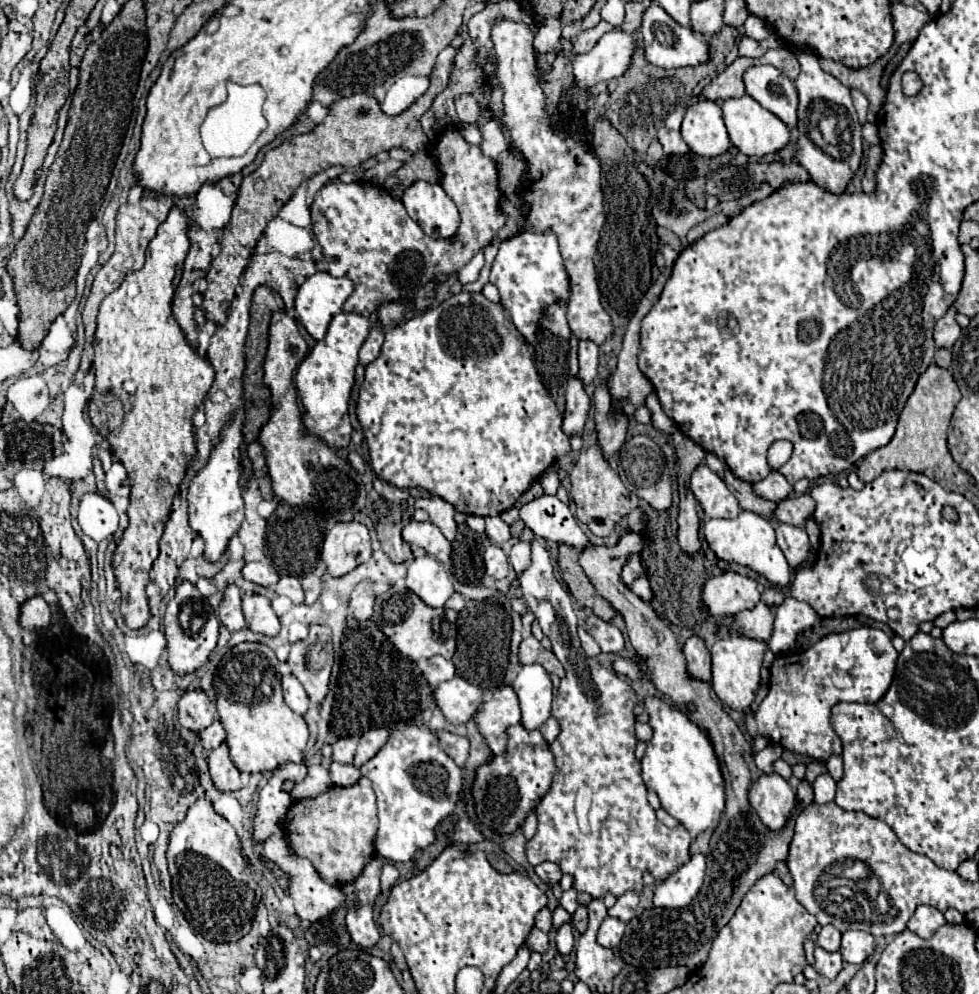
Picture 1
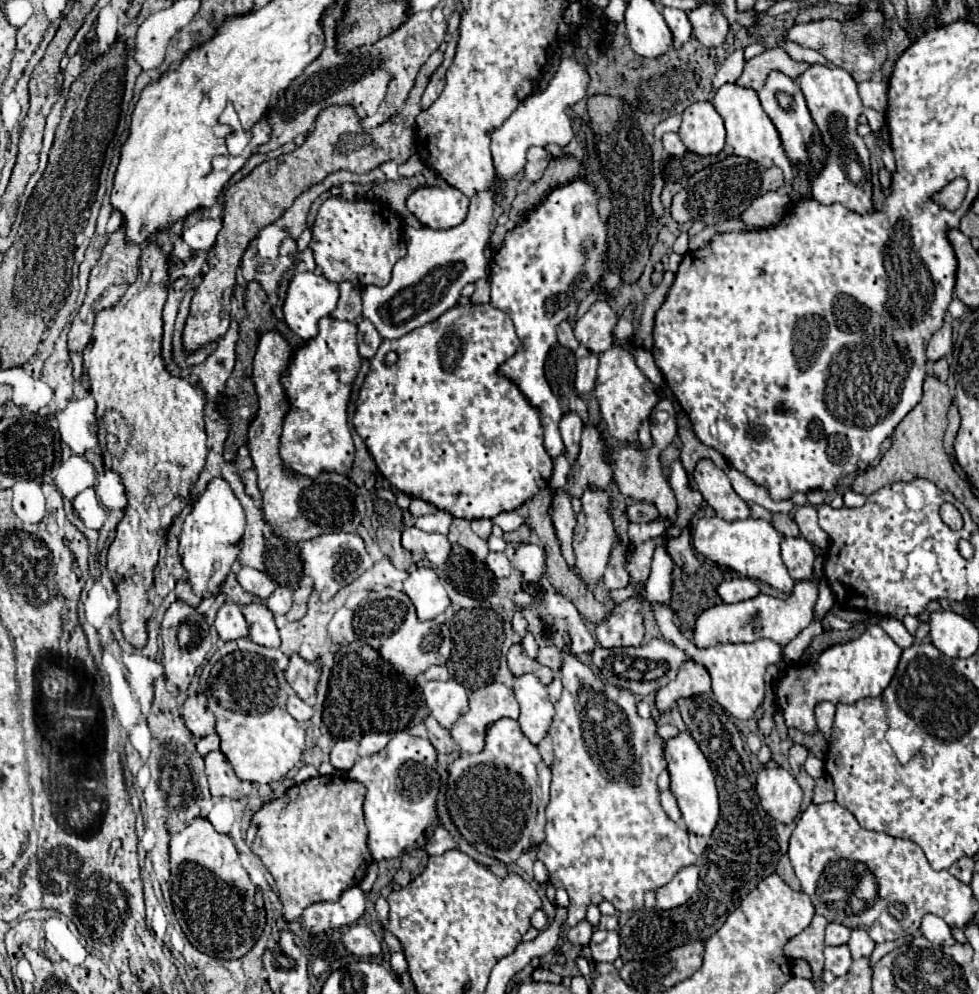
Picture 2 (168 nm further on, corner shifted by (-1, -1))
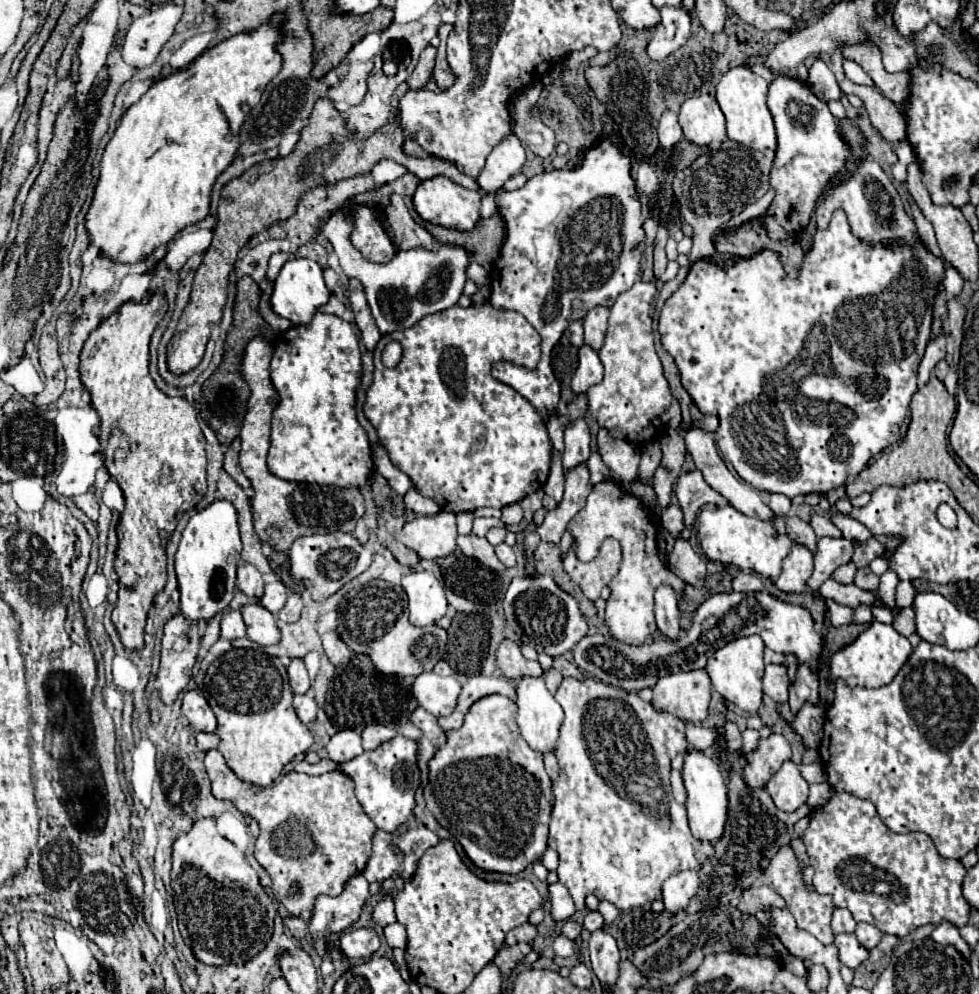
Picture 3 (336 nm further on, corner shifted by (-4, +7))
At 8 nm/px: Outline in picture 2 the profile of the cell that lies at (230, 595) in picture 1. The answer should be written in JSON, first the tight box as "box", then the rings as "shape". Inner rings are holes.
{"box":[215,600,249,642],"shape":[[[227,600],[221,610],[217,612],[217,618],[215,618],[215,630],[219,634],[221,640],[229,642],[229,640],[237,640],[237,638],[245,638],[249,628],[247,628],[247,622],[243,618],[243,612],[241,612],[241,606],[233,604],[231,600]]]}

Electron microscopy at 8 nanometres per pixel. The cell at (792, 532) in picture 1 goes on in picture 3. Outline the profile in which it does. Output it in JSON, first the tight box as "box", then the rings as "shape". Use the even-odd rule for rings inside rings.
{"box":[776,544,812,592],"shape":[[[794,544],[790,554],[784,558],[782,574],[776,578],[776,586],[784,592],[806,592],[806,580],[812,574],[812,552],[802,546]]]}

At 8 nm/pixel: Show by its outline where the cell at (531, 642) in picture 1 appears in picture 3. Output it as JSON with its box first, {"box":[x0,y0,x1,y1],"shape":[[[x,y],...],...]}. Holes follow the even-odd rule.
{"box":[496,640,544,680],"shape":[[[504,640],[496,652],[498,670],[510,678],[518,680],[522,676],[542,676],[544,670],[538,660],[526,660],[520,652],[520,646],[514,640]]]}

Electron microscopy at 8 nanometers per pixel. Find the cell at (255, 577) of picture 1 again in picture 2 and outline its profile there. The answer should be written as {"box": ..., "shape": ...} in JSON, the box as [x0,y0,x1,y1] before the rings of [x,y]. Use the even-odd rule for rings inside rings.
{"box":[237,566,275,600],"shape":[[[243,566],[239,572],[237,572],[237,582],[241,584],[241,588],[261,600],[269,598],[271,592],[275,590],[275,582],[261,570],[255,570],[255,568],[249,568],[249,566]]]}

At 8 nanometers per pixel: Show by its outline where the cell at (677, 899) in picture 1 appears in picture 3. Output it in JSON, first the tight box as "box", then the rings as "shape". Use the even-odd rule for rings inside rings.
{"box":[662,870,698,914],"shape":[[[684,870],[676,876],[670,876],[664,884],[662,884],[662,900],[668,912],[678,914],[684,912],[690,898],[698,892],[698,872],[696,870]]]}

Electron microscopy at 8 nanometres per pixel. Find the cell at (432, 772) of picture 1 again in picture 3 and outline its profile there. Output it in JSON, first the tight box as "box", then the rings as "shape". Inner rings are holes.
{"box":[338,734,420,832],"shape":[[[398,734],[396,738],[384,742],[376,750],[368,750],[350,762],[338,766],[356,784],[356,798],[362,808],[376,824],[378,830],[396,832],[398,826],[414,818],[414,794],[420,788],[420,768],[418,768],[418,742]]]}

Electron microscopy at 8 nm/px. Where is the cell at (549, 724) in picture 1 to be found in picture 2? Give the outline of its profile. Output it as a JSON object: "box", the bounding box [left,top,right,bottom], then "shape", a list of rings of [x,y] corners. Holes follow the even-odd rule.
{"box":[538,734,553,768],"shape":[[[549,734],[543,738],[541,744],[538,744],[539,754],[543,758],[543,762],[551,768],[551,762],[553,762],[553,743]]]}

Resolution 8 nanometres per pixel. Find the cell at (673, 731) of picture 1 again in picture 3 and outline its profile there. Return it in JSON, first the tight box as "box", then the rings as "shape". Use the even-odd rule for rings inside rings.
{"box":[680,746,726,842],"shape":[[[690,746],[684,752],[684,766],[680,772],[688,792],[686,810],[688,810],[688,824],[692,834],[698,840],[716,842],[722,836],[722,830],[726,824],[726,784],[724,784],[724,774],[720,772],[720,766],[712,756],[708,756],[708,752],[700,752]]]}

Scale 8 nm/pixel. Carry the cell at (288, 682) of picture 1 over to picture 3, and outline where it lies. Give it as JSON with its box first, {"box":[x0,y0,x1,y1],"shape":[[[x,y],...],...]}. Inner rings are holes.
{"box":[294,694,316,724],"shape":[[[296,694],[294,696],[294,710],[298,714],[298,718],[308,724],[316,718],[316,700],[306,696],[306,694]]]}

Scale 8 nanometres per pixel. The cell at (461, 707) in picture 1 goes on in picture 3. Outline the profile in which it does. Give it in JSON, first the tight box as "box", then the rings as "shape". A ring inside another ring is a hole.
{"box":[412,672,462,716],"shape":[[[426,672],[412,684],[412,694],[418,704],[434,716],[450,716],[456,708],[462,684],[454,676],[438,676],[436,672]]]}

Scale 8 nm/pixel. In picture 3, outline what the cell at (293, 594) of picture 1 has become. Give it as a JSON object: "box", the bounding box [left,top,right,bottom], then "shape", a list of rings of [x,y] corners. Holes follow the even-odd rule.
{"box":[260,580,288,616],"shape":[[[280,580],[278,582],[272,582],[272,584],[266,584],[264,596],[260,598],[262,606],[268,608],[274,616],[278,616],[278,612],[286,604],[286,600],[288,600],[288,588]]]}

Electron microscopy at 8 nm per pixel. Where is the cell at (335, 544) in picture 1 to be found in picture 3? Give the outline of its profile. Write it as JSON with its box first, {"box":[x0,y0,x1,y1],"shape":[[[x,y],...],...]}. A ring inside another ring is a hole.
{"box":[290,532,372,602],"shape":[[[350,532],[302,536],[290,548],[290,574],[296,580],[304,582],[304,586],[312,592],[312,598],[316,602],[324,602],[352,578],[360,576],[370,564],[372,564],[372,552],[364,548],[358,542],[358,538]]]}

